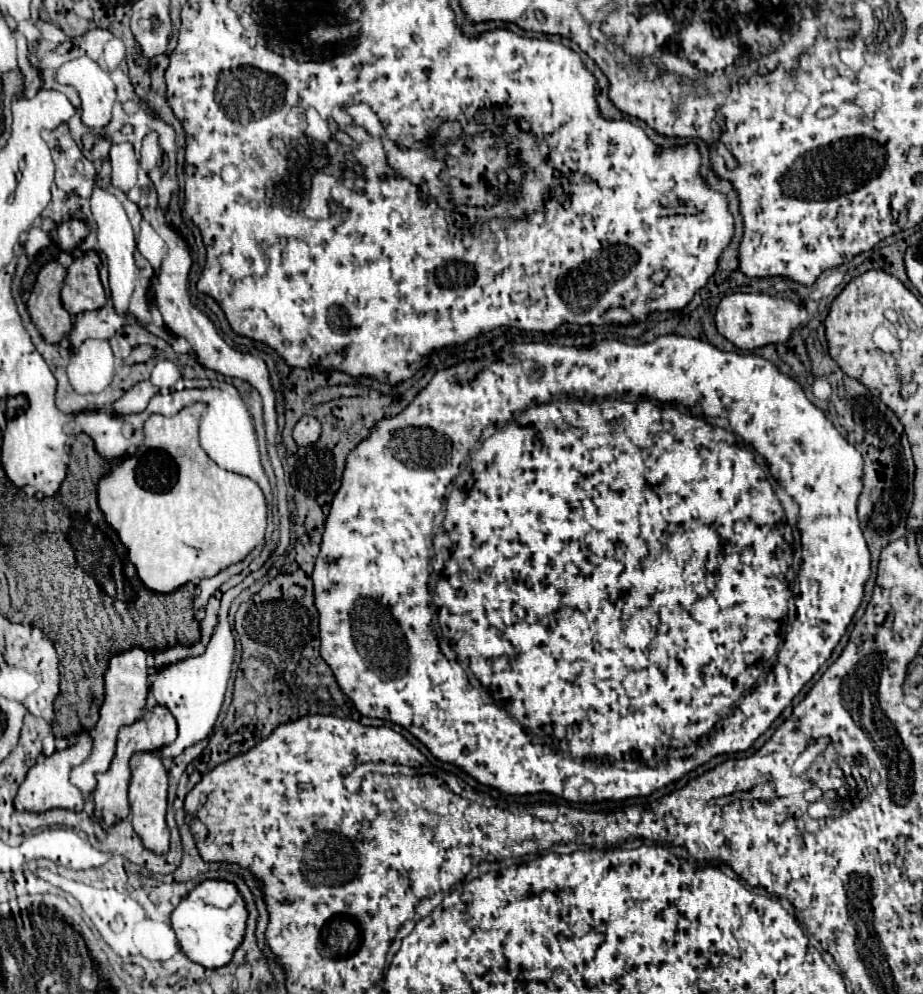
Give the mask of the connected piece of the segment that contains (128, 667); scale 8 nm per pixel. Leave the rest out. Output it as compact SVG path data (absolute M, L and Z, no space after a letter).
M129 648L127 652L115 654L109 660L104 684L105 696L103 706L101 706L101 718L99 718L97 726L91 730L93 750L91 750L89 758L79 767L73 768L70 773L71 783L77 786L85 797L90 795L96 787L97 772L105 772L113 760L119 728L125 724L133 724L145 712L145 702L147 702L147 694L149 694L149 668L145 662L145 650L143 648Z

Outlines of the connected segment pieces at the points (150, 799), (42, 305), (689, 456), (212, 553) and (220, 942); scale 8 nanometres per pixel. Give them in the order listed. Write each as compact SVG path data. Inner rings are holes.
M137 752L131 758L131 786L129 786L129 804L131 804L131 822L135 832L141 836L145 848L165 854L169 852L169 828L165 822L167 812L167 768L161 758L151 752Z
M49 262L41 268L37 284L29 296L27 310L33 324L39 328L47 342L61 342L73 328L71 314L61 304L61 284L67 270L59 262Z
M665 334L665 336L659 336L659 338L655 338L655 340L653 340L653 342L647 342L647 344L637 344L637 346L629 346L629 344L623 344L623 342L617 342L617 340L601 340L601 342L597 342L597 344L591 344L591 346L587 346L587 348L573 348L573 346L555 346L555 344L545 344L545 342L529 342L529 344L517 344L517 342L507 342L507 344L505 344L505 346L503 346L503 348L501 348L501 350L499 350L499 352L497 352L497 354L495 354L495 358L497 358L497 362L493 362L493 364L491 364L491 366L487 366L487 368L483 368L483 370L479 370L479 372L477 372L477 374L475 374L475 376L473 376L473 378L471 378L471 380L463 380L463 378L465 378L465 376L467 376L467 368L469 368L469 364L467 364L467 362L459 362L459 364L455 364L455 366L451 366L451 368L447 368L447 370L439 370L439 372L437 372L437 374L435 374L435 376L433 376L433 380L431 380L431 382L429 382L429 384L427 384L427 386L425 386L425 388L423 388L423 390L421 390L421 392L419 392L419 394L417 394L417 396L415 396L415 400L413 400L413 402L411 402L411 404L409 404L409 406L407 406L407 408L405 408L405 410L403 410L403 412L399 412L399 414L397 414L397 416L391 416L391 418L381 418L381 420L377 420L377 424L375 424L375 430L373 430L373 432L371 432L371 434L369 434L369 436L367 436L367 438L365 438L365 440L361 440L361 444L359 444L359 446L357 446L357 448L355 448L355 450L353 450L353 452L351 452L351 454L349 454L349 456L347 456L347 462L345 462L345 472L343 472L343 478L341 478L341 488L339 488L339 490L337 490L337 496L333 496L333 502L331 502L331 510L329 510L329 516L327 516L327 522L325 522L325 532L323 532L323 542L321 542L321 552L319 552L319 556L317 556L317 562L315 562L315 570L313 570L313 594L315 594L315 604L317 604L317 612L319 612L319 636L321 636L321 658L323 658L323 660L325 660L325 662L327 662L327 664L329 664L329 668L331 668L331 670L333 670L333 676L335 676L335 680L337 680L337 684L339 684L339 688L341 688L341 690L343 690L343 692L345 692L345 694L347 694L347 696L349 696L349 698L351 698L351 700L353 700L353 704L355 704L355 708L357 708L357 710L359 710L359 712L361 712L361 714L363 714L363 716L369 716L369 718L381 718L381 720L387 720L387 722L393 722L393 724L399 724L399 726L401 726L401 728L405 728L405 730L409 730L409 732L411 732L411 734L413 734L413 736L415 736L415 738L417 738L417 740L419 740L419 742L421 742L421 744L425 744L425 746L427 746L427 750L429 750L429 752L431 752L431 754L433 754L433 756L435 756L435 758L437 758L437 760L441 760L441 762L447 762L447 764L455 764L455 766L459 766L459 768L461 768L461 770L463 770L463 772L467 772L467 774L469 774L469 776L471 776L471 778L475 778L475 780L477 780L477 782L479 782L479 784L483 784L483 786L491 786L491 788L495 788L495 790L501 790L501 792L503 792L503 794L537 794L537 792L549 792L549 794L553 794L553 796L561 796L561 798L565 798L565 800L567 800L567 802L601 802L601 800L627 800L627 798L637 798L637 796L649 796L649 794L651 794L651 792L655 792L655 790L659 790L659 788L663 788L663 786L667 786L667 784L671 784L671 782L675 782L675 780L679 780L679 778L681 778L681 776L685 776L685 774L687 774L687 772L691 772L691 770L693 770L693 768L695 768L695 766L697 766L697 764L699 764L699 762L707 762L707 760L711 760L711 758L713 758L713 756L717 756L717 754L735 754L735 752L745 752L745 750L749 750L749 748L751 748L751 746L753 746L753 742L755 742L755 740L757 740L757 738L759 738L759 736L761 736L761 734L763 734L763 732L765 732L765 730L767 730L767 728L769 728L769 726L771 726L771 724L773 724L773 720L775 720L775 718L777 718L777 716L779 716L779 714L781 714L781 712L783 712L783 710L785 710L785 706L789 706L789 704L791 704L791 700L793 700L793 698L795 698L795 696L797 696L797 694L799 694L799 690L801 690L801 688L803 688L803 686L805 686L805 684L807 684L807 682L809 682L809 680L811 680L811 678L813 678L813 674L815 674L815 672L817 672L817 670L819 670L819 668L821 668L821 666L823 666L823 664L825 664L825 662L827 662L827 658L829 658L829 656L831 656L831 652L833 652L833 648L835 648L835 646L837 646L837 644L839 644L839 640L841 640L841 638L843 638L843 634L845 634L845 632L847 632L847 626L849 626L849 624L851 624L851 620L853 620L853 614L855 614L855 612L857 612L857 608L859 608L859 606L860 606L860 604L861 604L861 600L863 600L863 588L865 588L865 582L867 582L867 578L869 578L869 576L871 576L871 554L869 554L869 548L867 548L867 542L865 542L865 538L863 538L863 532L861 532L861 526L859 526L859 518L857 518L857 498L859 498L859 494L861 494L861 490L863 490L863 458L861 458L861 454L859 454L859 452L857 452L857 450L855 450L855 446L851 446L851 444L849 444L849 442L847 442L847 440L845 440L845 438L843 438L843 436L841 436L841 434L839 434L839 432L837 432L837 428L835 428L835 426L833 426L833 422L831 422L831 420L829 420L829 418L827 418L827 416L825 416L825 414L823 414L823 412L821 412L821 410L819 410L819 408L817 408L817 406L815 406L815 404L813 404L813 402L811 402L811 400L809 400L809 398L807 398L807 396L805 396L805 392L803 392L803 388L801 388L801 386L799 386L799 384L797 384L797 382L795 382L795 380L793 380L793 378L789 378L789 376L787 376L787 374L783 374L783 372L781 372L781 370L779 370L779 368L777 368L777 366L775 366L775 364L773 364L773 362L769 362L769 360L765 360L765 358L761 358L761 356L759 356L759 355L756 355L756 354L753 354L753 353L746 353L746 354L739 354L739 353L736 353L736 352L723 352L723 350L719 350L719 348L715 348L715 346L713 346L713 344L709 344L709 342L703 342L703 340L697 340L697 338L685 338L685 336L677 336L677 334ZM523 360L533 360L533 362L537 362L537 364L539 364L539 366L543 366L543 374L541 374L541 376L533 376L533 374L531 374L531 372L523 372ZM715 416L723 416L723 418L727 418L727 420L729 420L729 426L731 426L731 430L725 430L725 428L719 428L719 426L713 426L713 424L709 424L709 422L707 422L707 418L715 418ZM753 450L755 450L755 452L757 452L757 454L761 454L761 456L763 456L763 458L765 458L765 460L767 460L767 464L769 464L769 472L771 472L771 474L773 474L773 478L775 478L775 480L777 480L777 482L779 482L779 484L781 484L781 486L783 486L783 488L785 488L785 492L787 492L787 494L789 494L789 496L791 496L791 498L793 498L793 500L795 500L795 502L797 502L797 504L799 504L799 508L801 508L801 510L799 510L799 532L801 532L801 544L803 544L803 564L801 564L801 574L799 574L799 596L795 596L795 606L797 606L797 610L799 610L799 618L797 618L797 620L795 620L795 624L793 624L793 628L791 628L791 632L787 632L787 638L785 638L785 628L783 628L783 626L785 626L785 622L787 622L787 616L789 616L789 608L787 608L787 606L789 606L789 600L791 600L791 598L793 598L793 580L795 580L795 572L793 572L793 552L795 552L795 548L793 548L793 530L791 530L791 528L789 528L789 526L787 526L787 518L785 518L785 514L783 514L783 506L781 506L781 502L779 502L779 498L777 498L777 494L775 494L775 492L773 492L773 488L771 488L771 484L769 484L769 480L767 480L767 478L766 478L766 471L767 471L767 469L766 469L766 467L765 467L765 465L764 465L764 464L763 464L763 463L759 463L759 462L757 462L757 458L755 458L755 452L753 452ZM441 508L445 508L445 518L443 518L443 531L442 531L442 532L440 532L440 533L438 533L438 534L437 534L437 535L436 535L436 536L435 536L435 537L434 537L434 539L433 539L433 540L431 540L431 532L433 532L433 520L435 520L435 516L437 516L437 514L439 514L439 512L441 512ZM431 546L433 546L433 550L434 550L434 552L435 552L435 555L434 555L434 558L433 558L433 560L432 560L432 567L433 567L433 569L434 569L434 573L435 573L435 574L436 574L436 575L437 575L437 584L435 584L435 590L433 590L433 586L432 586L432 585L431 585L431 584L430 584L430 578L429 578L429 577L428 577L428 576L429 576L429 573L430 573L430 570L429 570L429 569L430 569L430 567L431 567L431 561L430 561L430 558L429 558L429 551L430 551L430 549L431 549ZM432 595L433 595L433 608L435 608L435 616L437 616L437 622L439 622L439 628L441 628L441 634L443 634L443 638L445 638L445 640L447 640L447 642L449 642L449 644L451 644L451 646L453 646L453 650L455 650L455 652L457 652L457 660L459 660L459 662L461 662L461 664L463 664L463 666L465 666L465 668L469 668L469 672L471 672L471 674L473 674L473 676L475 676L475 678L477 678L477 682L479 682L479 684L481 684L481 686L483 686L483 688L485 688L485 690L487 690L487 692L489 692L489 694L491 694L491 698L493 698L493 700L495 700L495 704L497 704L497 706L495 706L495 704L483 704L483 702L481 702L481 696L479 696L479 690L475 690L475 688L473 688L473 686L471 686L471 684L469 684L469 680L467 680L467 674L465 674L465 670L461 670L461 666L459 666L459 662L449 662L449 660L447 660L447 658L445 658L445 656L443 656L443 654L441 654L441 652L439 652L439 646L437 646L437 638L435 638L435 634L433 634L433 632L431 632L431 616L433 616L433 612L431 612L431 610L429 610L429 608L430 608L430 607L431 607L431 601L429 601L429 598L432 598ZM777 650L779 650L779 660L777 660L777 664L775 664L775 666L773 666L773 672L769 672L769 676L767 676L767 680L765 680L765 682L763 682L763 684L759 684L759 686L755 686L755 684L757 684L757 682L759 682L759 678L761 678L761 674L763 674L763 672L765 672L765 670L767 670L767 668L769 668L769 664L771 664L771 660L773 660L773 656L775 656L775 654L777 654ZM721 720L723 720L723 724L721 724L721 726L723 726L723 728L719 728L719 730L715 730L715 726L717 726L717 722L721 722ZM527 722L533 722L533 732L535 732L535 734L537 734L537 736L539 736L539 738L541 738L541 740L543 740L543 744L537 744L537 742L535 742L535 740L533 740L533 736L531 736L531 730L529 730L529 726L527 726ZM691 744L697 744L697 756L695 756L695 758L691 758L691 760L669 760L669 762L659 762L659 764L653 764L653 762L655 762L655 760L657 760L657 758L655 758L655 748L657 748L657 746L667 746L667 748L669 748L669 750L683 750L683 748L687 748L687 746L691 746ZM621 760L641 760L641 762L643 762L643 766L641 766L641 768L639 768L639 770L637 770L637 772L627 772L627 770L619 770L619 768L615 768L615 766L613 766L613 764L615 764L615 762L621 762ZM585 784L587 784L587 786L591 786L591 792L589 792L589 794L587 794L587 796L589 796L589 798L587 798L587 796L585 796L585 794L583 794L583 792L581 792L581 788L583 788L583 786L585 786Z
M197 402L175 416L153 414L145 422L145 440L137 452L99 482L99 508L129 550L139 578L153 592L173 592L187 582L211 578L231 564L241 562L255 546L263 544L267 506L261 488L247 476L219 468L199 446L199 418L205 404Z
M203 880L173 910L171 924L187 958L205 968L221 968L229 964L229 960L233 960L233 952L241 946L241 940L245 938L247 916L249 912L245 900L233 882Z

